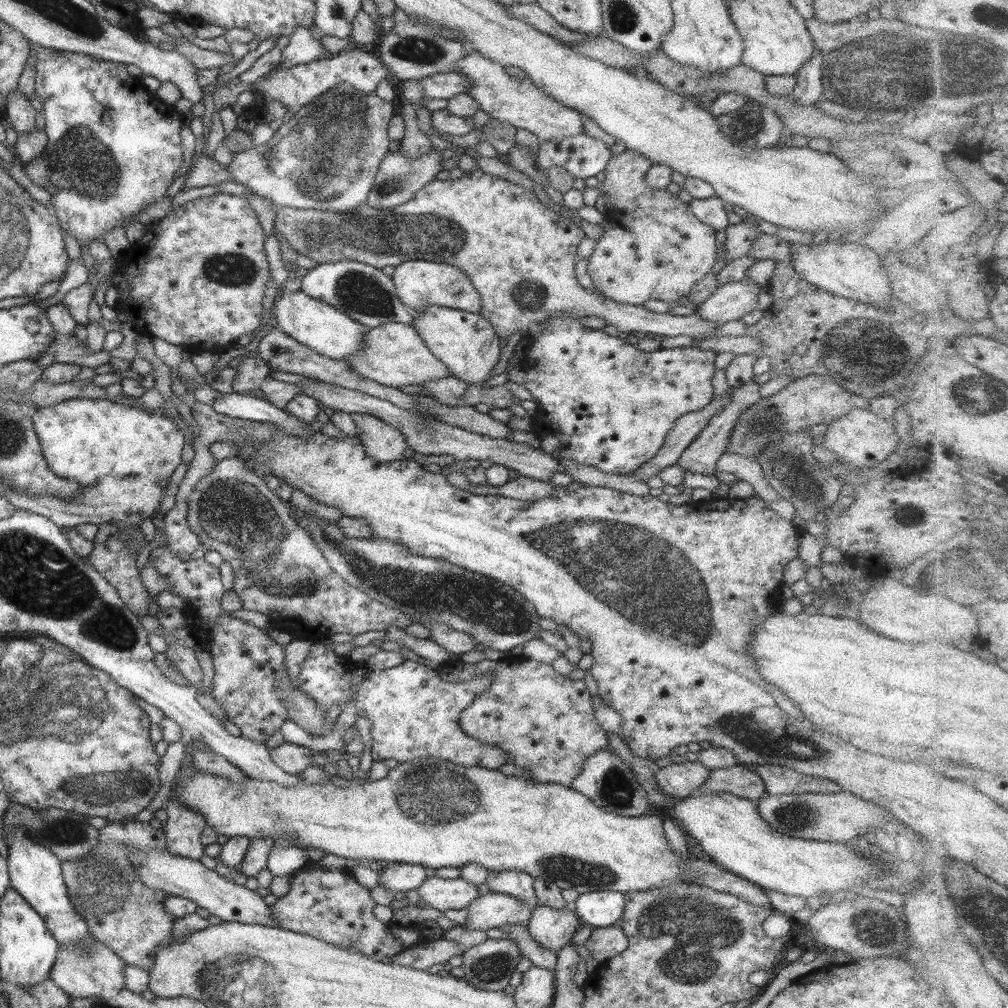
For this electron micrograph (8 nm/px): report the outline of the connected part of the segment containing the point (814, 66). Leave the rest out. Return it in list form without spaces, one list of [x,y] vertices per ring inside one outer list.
[[[816,50],[812,58],[796,72],[797,82],[792,92],[788,94],[796,100],[796,104],[808,106],[824,98],[822,61],[822,52]]]

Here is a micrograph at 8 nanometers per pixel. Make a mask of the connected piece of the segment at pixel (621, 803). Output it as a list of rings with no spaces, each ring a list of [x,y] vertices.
[[[600,750],[588,757],[582,766],[582,772],[573,780],[571,787],[588,797],[598,808],[604,808],[606,812],[618,816],[640,816],[648,814],[650,810],[646,789],[638,783],[634,772],[614,751]]]

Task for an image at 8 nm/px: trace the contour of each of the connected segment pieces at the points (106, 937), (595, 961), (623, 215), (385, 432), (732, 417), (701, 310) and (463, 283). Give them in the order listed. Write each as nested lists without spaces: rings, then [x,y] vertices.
[[[137,819],[108,822],[99,829],[98,844],[89,856],[61,863],[72,908],[86,920],[91,930],[89,934],[126,965],[140,968],[146,973],[154,967],[158,948],[170,945],[174,940],[174,917],[164,908],[164,899],[170,894],[144,886],[130,862],[130,849],[146,851],[152,848],[168,848],[162,828],[153,828],[148,821]]]
[[[617,924],[606,928],[594,927],[590,939],[584,946],[592,953],[589,961],[591,966],[595,967],[627,950],[629,941]]]
[[[626,149],[623,153],[612,155],[603,172],[603,194],[609,196],[613,207],[606,210],[606,216],[616,224],[603,226],[604,232],[596,242],[596,249],[588,258],[587,272],[594,286],[610,300],[634,306],[643,305],[650,300],[679,302],[682,296],[688,296],[691,288],[706,274],[712,271],[718,261],[716,230],[700,222],[690,210],[689,204],[682,202],[678,196],[666,188],[652,188],[646,184],[646,173],[653,162],[638,151]]]
[[[352,412],[350,417],[356,423],[357,436],[360,437],[360,441],[362,441],[364,449],[366,449],[368,457],[382,463],[390,463],[407,458],[406,437],[397,428],[386,424],[386,422],[382,422],[382,420],[370,414]]]
[[[750,380],[740,388],[734,389],[730,395],[730,401],[724,405],[724,409],[720,413],[716,413],[710,424],[700,432],[698,438],[694,439],[692,443],[686,448],[682,454],[677,465],[685,471],[689,470],[692,473],[702,475],[716,475],[716,466],[718,460],[725,454],[728,445],[728,437],[732,434],[732,428],[736,426],[736,420],[743,411],[746,411],[752,404],[756,404],[760,399],[760,384],[754,380]]]
[[[752,280],[730,281],[719,285],[717,290],[696,310],[702,320],[724,324],[739,322],[745,314],[758,308],[758,295],[764,287]]]
[[[409,260],[396,265],[391,278],[396,288],[396,296],[413,312],[422,310],[428,304],[456,308],[456,310],[471,313],[478,313],[482,309],[482,298],[472,281],[460,268],[450,264],[426,260]]]

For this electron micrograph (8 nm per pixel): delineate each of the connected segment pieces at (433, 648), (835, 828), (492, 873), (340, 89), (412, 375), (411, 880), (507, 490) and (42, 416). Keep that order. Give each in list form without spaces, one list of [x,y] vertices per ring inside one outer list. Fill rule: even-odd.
[[[390,626],[388,627],[388,630],[386,630],[385,640],[390,642],[402,642],[406,648],[415,652],[418,656],[422,656],[439,664],[442,662],[444,663],[451,658],[446,649],[442,648],[439,644],[436,644],[436,642],[432,642],[429,638],[421,639],[414,637],[405,633],[404,630],[396,630],[394,626]]]
[[[848,791],[836,794],[816,793],[788,793],[782,795],[768,795],[757,803],[761,817],[770,824],[776,832],[803,838],[806,840],[830,841],[833,843],[848,843],[848,840],[856,838],[860,832],[866,832],[868,828],[874,828],[876,824],[884,822],[886,810],[856,798]]]
[[[490,870],[486,876],[485,885],[490,892],[500,892],[500,894],[510,894],[516,896],[524,903],[528,903],[526,908],[534,910],[540,906],[536,893],[534,893],[534,878],[526,872],[520,870]]]
[[[338,84],[294,114],[294,118],[282,124],[268,142],[234,153],[234,159],[226,167],[234,181],[250,188],[258,196],[266,196],[274,202],[276,209],[314,208],[348,214],[366,203],[368,192],[374,186],[374,176],[389,150],[388,128],[393,117],[394,106],[381,100],[376,92],[366,94],[350,84]]]
[[[386,323],[368,329],[364,335],[364,347],[352,353],[345,361],[358,376],[396,388],[404,384],[421,385],[452,375],[448,367],[428,350],[416,327],[402,323]]]
[[[390,863],[379,873],[379,883],[393,892],[417,890],[428,878],[426,868],[419,864]]]
[[[520,475],[518,479],[510,480],[501,488],[489,486],[488,484],[484,487],[471,484],[471,487],[466,492],[478,496],[504,496],[514,500],[536,501],[547,498],[555,488],[548,481],[534,480]]]
[[[76,397],[55,405],[40,408],[32,416],[35,430],[42,445],[42,454],[49,470],[68,481],[75,481],[81,488],[95,486],[105,477],[140,477],[158,483],[170,479],[176,468],[183,464],[182,449],[186,443],[184,432],[164,415],[150,415],[144,409],[122,405],[110,399]]]

